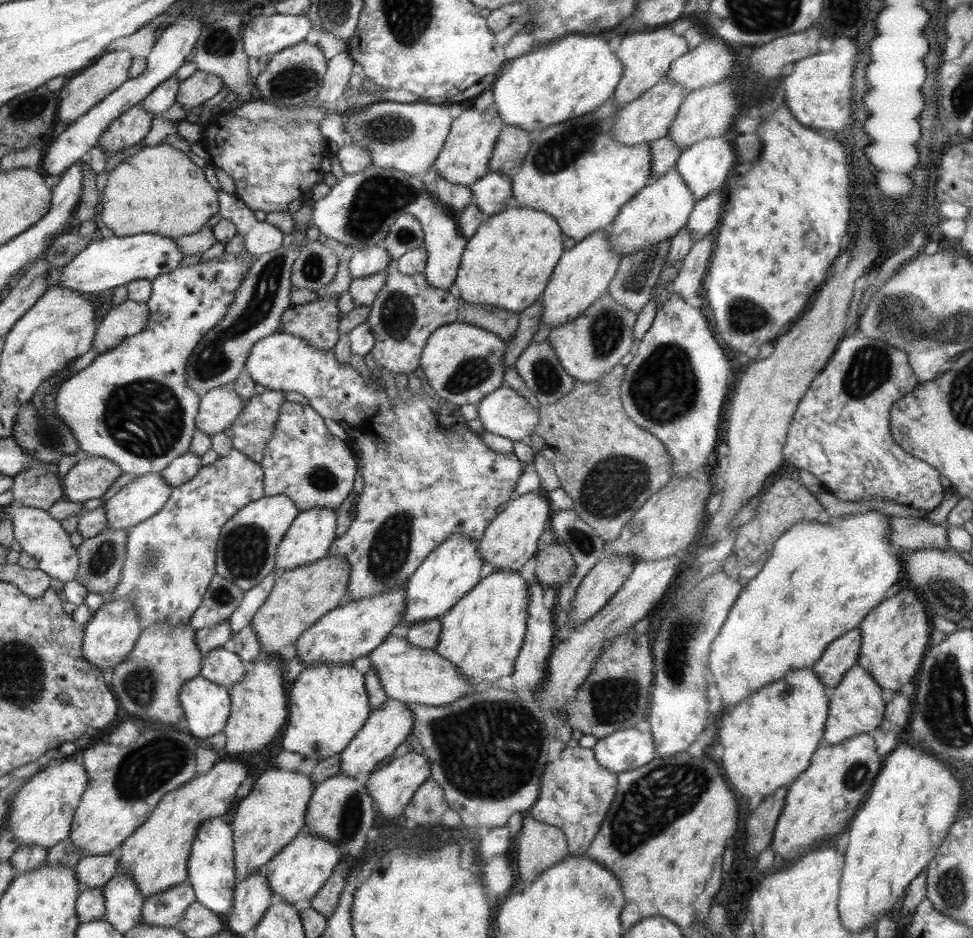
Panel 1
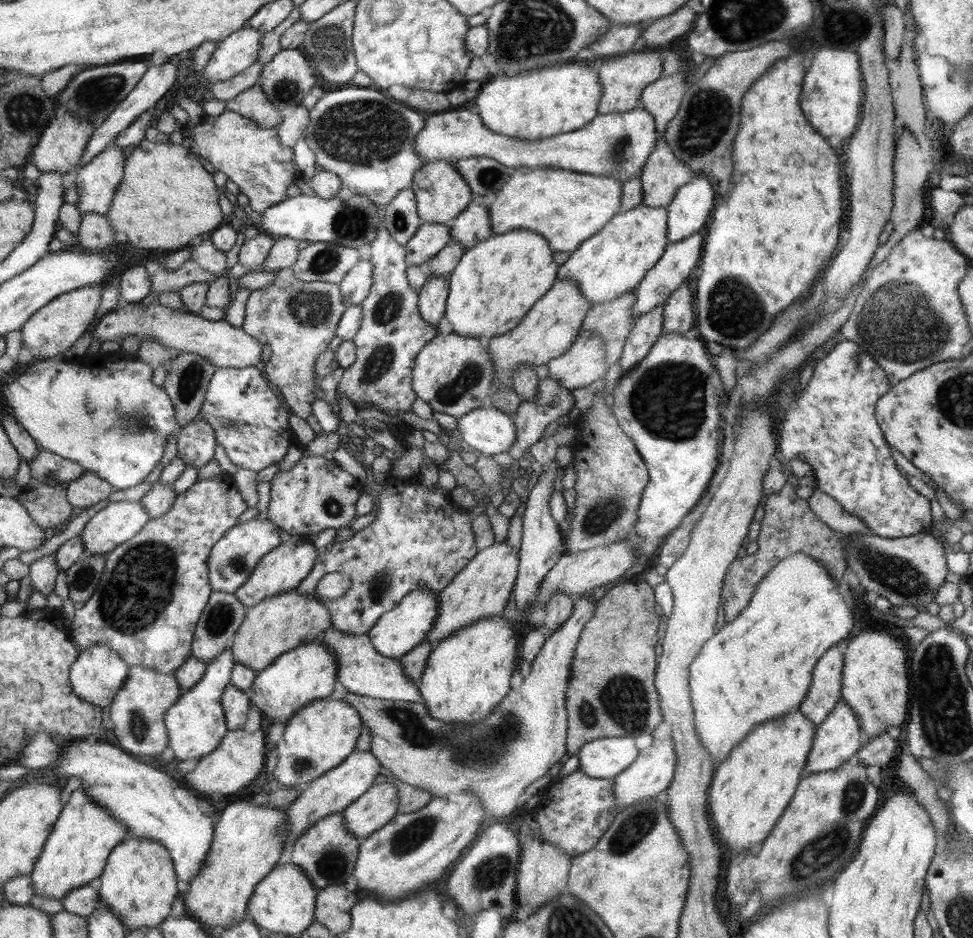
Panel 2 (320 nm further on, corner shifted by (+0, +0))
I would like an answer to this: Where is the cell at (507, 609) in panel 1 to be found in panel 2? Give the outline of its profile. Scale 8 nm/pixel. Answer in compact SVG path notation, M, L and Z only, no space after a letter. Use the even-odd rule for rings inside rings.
M504 613L477 620L435 645L417 686L429 714L444 722L479 722L495 710L511 691L521 672L516 665L516 638L517 628L514 626L512 615Z

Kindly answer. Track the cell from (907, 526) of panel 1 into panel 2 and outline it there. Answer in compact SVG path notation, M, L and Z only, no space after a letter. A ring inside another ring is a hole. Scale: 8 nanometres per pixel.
M816 488L813 494L807 498L809 507L818 518L835 530L838 534L848 536L861 533L862 531L871 533L863 520L857 516L847 513L839 502L828 496L823 490Z

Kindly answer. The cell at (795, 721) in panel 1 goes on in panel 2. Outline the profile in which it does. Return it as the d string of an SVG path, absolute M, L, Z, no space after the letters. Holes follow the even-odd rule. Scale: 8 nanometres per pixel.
M799 709L793 710L788 714L783 714L780 718L757 726L730 751L726 759L716 765L707 792L708 808L710 808L709 820L712 820L716 826L714 832L718 841L728 846L733 854L743 850L756 851L774 829L774 825L778 823L778 819L792 801L792 795L804 776L807 756L816 729L815 724L808 720Z

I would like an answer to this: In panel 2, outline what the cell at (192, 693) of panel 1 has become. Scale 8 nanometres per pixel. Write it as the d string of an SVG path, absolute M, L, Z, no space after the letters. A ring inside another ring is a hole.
M231 645L227 646L208 666L202 678L179 696L165 714L165 725L168 733L168 745L178 760L192 760L210 754L229 731L226 726L225 714L221 705L222 694L231 682L234 668L234 655Z

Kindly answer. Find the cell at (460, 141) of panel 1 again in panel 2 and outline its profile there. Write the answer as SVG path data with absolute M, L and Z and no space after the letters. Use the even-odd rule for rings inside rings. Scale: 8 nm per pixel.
M438 160L423 164L416 172L411 184L417 200L417 213L420 222L439 222L447 224L460 214L473 200L474 194L468 183L457 171L455 162L457 160Z

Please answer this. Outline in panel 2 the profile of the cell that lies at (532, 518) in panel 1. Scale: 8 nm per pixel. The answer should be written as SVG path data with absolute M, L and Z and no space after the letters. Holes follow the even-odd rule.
M494 543L480 550L478 554L437 593L440 610L434 621L433 629L424 642L416 645L410 652L399 658L404 674L418 682L425 671L431 650L441 640L448 638L457 630L480 619L500 616L508 613L512 606L511 599L519 569L519 551L506 543Z

